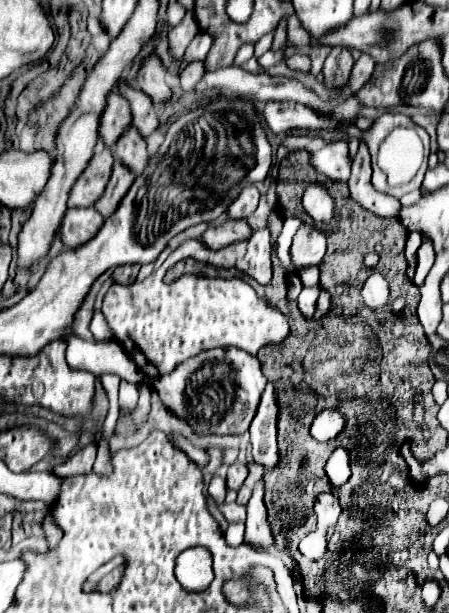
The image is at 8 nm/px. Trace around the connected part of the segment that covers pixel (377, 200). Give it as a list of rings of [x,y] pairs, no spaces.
[[[359,140],[359,152],[353,159],[350,178],[347,182],[349,196],[361,208],[377,214],[377,216],[395,216],[401,208],[399,200],[393,196],[385,196],[371,186],[371,160],[365,142]]]

